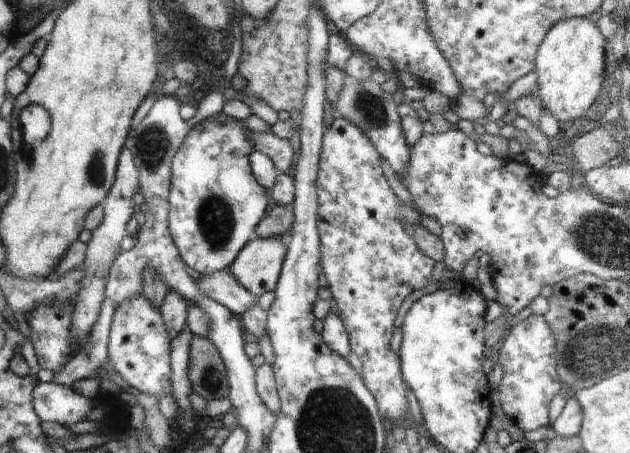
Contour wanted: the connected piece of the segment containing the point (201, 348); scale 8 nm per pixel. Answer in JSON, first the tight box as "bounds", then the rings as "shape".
{"bounds":[189,335,228,401],"shape":[[[194,335],[189,345],[189,376],[194,393],[210,401],[227,398],[228,375],[221,356],[206,337]]]}

